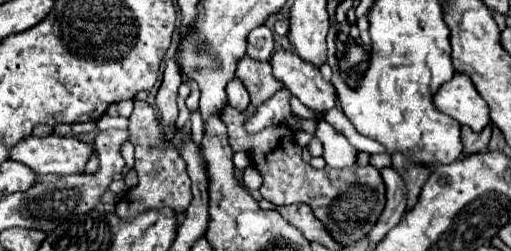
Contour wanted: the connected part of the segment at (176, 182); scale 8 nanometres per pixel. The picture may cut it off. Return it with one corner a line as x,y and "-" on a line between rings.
135,100
135,110
129,118
129,142
135,146
135,170
139,184
127,190
117,202
117,214
121,218
131,218
149,208
169,206
177,214
185,212
191,202
191,180
185,170
185,162
179,156
173,142
163,136
163,122
159,120
155,108
147,100

